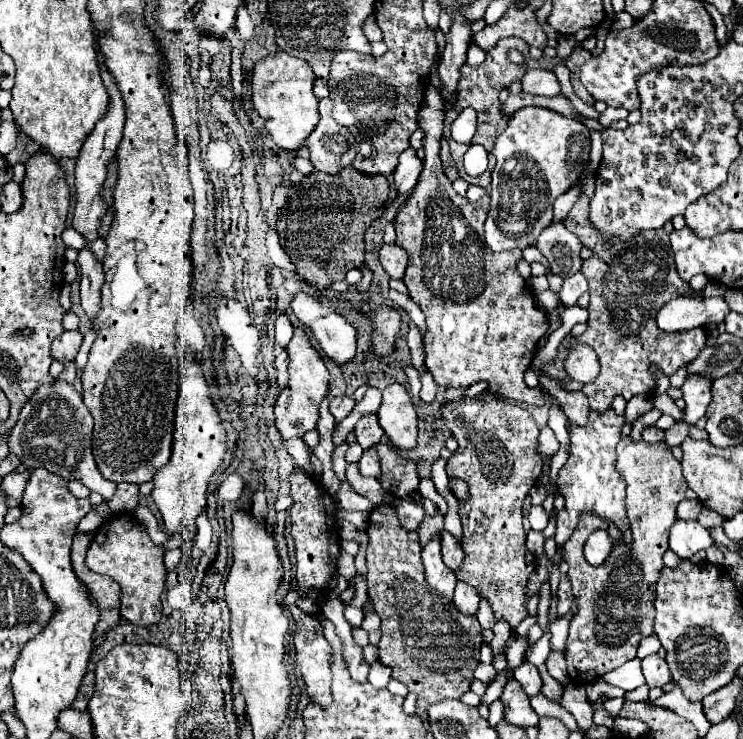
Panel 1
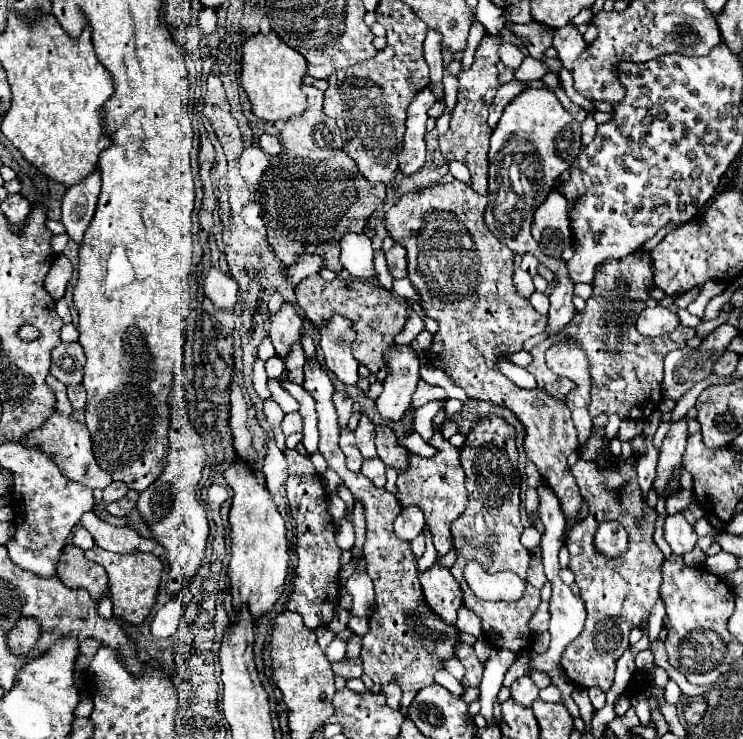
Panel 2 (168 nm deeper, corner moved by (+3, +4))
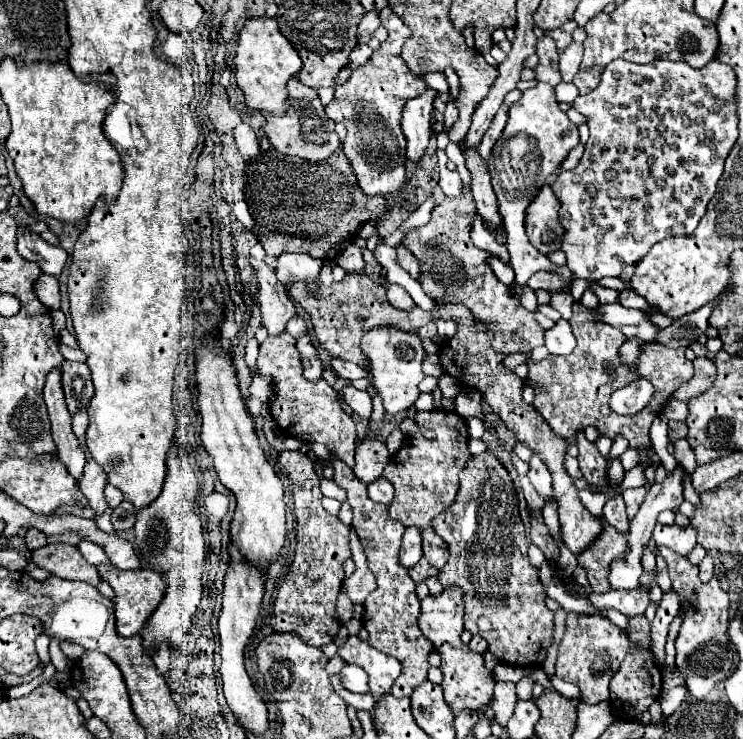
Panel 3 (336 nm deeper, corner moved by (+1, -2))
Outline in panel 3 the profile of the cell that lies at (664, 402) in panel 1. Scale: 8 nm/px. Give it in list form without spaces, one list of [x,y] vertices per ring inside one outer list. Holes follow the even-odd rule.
[[[671,397],[665,404],[662,414],[668,420],[685,421],[688,416],[688,406],[685,402]]]

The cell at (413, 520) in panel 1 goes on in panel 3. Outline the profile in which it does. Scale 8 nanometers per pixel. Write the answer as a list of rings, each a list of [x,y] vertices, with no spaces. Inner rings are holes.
[[[407,527],[403,533],[403,539],[401,539],[401,549],[399,549],[401,565],[411,569],[421,557],[423,557],[423,553],[421,553],[421,531],[417,527]]]

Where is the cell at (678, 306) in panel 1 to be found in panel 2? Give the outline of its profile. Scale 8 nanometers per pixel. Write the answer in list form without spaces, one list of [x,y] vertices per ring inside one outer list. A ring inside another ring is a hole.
[[[645,307],[643,311],[637,313],[635,327],[645,337],[657,337],[657,335],[665,335],[665,333],[671,333],[673,329],[677,329],[679,327],[679,319],[669,309]]]

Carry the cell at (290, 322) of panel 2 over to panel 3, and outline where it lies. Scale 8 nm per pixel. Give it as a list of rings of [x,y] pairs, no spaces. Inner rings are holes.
[[[251,257],[251,265],[257,269],[259,281],[259,309],[263,317],[263,327],[267,327],[269,335],[281,335],[287,327],[287,321],[297,315],[293,301],[289,299],[285,287],[275,279],[273,269],[265,261],[257,261]]]

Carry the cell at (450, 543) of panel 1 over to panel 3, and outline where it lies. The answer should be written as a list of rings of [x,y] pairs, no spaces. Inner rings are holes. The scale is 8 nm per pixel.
[[[445,409],[429,411],[429,413],[417,411],[415,421],[419,425],[435,431],[435,439],[425,439],[419,433],[407,435],[403,439],[401,451],[391,455],[391,461],[383,471],[383,477],[387,481],[391,481],[391,485],[395,487],[395,497],[389,505],[389,513],[393,519],[401,521],[405,527],[415,525],[421,529],[423,555],[433,567],[441,569],[449,559],[449,551],[445,547],[445,541],[433,531],[431,521],[439,513],[447,511],[457,497],[459,471],[465,467],[465,463],[471,457],[471,453],[467,451],[469,433],[467,433],[465,419],[459,417],[455,411],[445,411]]]

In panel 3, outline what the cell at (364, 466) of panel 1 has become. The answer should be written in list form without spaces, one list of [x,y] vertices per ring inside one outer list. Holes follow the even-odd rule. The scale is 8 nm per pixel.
[[[385,477],[369,483],[369,497],[373,501],[379,501],[379,503],[389,505],[391,499],[393,499],[393,485]]]

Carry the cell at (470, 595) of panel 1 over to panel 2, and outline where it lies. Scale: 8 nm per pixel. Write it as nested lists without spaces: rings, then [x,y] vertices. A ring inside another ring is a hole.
[[[461,607],[461,609],[459,609],[457,629],[459,629],[459,631],[465,631],[465,633],[471,633],[473,637],[481,637],[481,635],[483,635],[479,617],[477,617],[473,611],[469,611],[467,607]]]

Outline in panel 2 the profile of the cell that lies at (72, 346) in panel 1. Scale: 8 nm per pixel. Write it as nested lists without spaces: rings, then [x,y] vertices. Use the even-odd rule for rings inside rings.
[[[61,343],[51,353],[51,373],[63,385],[79,385],[83,381],[85,353],[79,343]]]

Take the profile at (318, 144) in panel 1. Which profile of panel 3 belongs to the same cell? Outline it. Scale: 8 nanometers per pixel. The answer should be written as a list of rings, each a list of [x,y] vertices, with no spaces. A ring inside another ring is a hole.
[[[291,79],[287,83],[289,89],[289,103],[291,109],[285,117],[267,117],[265,123],[265,135],[269,137],[271,145],[283,153],[283,155],[297,155],[305,161],[323,161],[339,147],[339,137],[335,133],[333,121],[325,115],[325,107],[319,101],[319,95],[315,89],[299,83],[299,79]]]

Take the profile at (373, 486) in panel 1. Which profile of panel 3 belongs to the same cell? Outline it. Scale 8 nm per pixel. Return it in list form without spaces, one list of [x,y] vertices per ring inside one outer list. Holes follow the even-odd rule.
[[[281,333],[279,337],[267,337],[259,345],[257,367],[263,375],[271,375],[275,379],[273,389],[275,397],[271,401],[271,415],[277,419],[281,431],[285,435],[293,435],[305,443],[323,443],[337,453],[349,467],[355,465],[355,423],[343,411],[337,393],[327,385],[325,379],[321,383],[309,383],[303,377],[303,367],[295,339],[289,333]]]

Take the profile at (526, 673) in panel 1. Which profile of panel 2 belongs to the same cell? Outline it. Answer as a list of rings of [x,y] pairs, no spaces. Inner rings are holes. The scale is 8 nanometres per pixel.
[[[527,675],[517,679],[511,685],[511,699],[517,701],[519,705],[523,705],[523,707],[531,707],[537,697],[539,697],[539,689],[537,689],[537,685]]]

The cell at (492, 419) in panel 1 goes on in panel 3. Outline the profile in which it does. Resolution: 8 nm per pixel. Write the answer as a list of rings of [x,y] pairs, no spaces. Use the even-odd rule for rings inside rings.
[[[485,451],[477,457],[471,457],[469,463],[463,467],[459,475],[459,493],[443,515],[437,515],[433,519],[433,529],[439,537],[445,539],[449,547],[449,561],[439,571],[439,581],[443,587],[459,585],[463,589],[465,599],[465,629],[471,633],[481,633],[477,629],[477,619],[485,617],[491,621],[493,629],[489,633],[483,633],[485,641],[489,643],[489,651],[501,661],[509,665],[541,665],[547,655],[547,647],[553,641],[553,611],[545,605],[545,589],[539,581],[537,569],[529,563],[527,555],[527,535],[525,527],[519,517],[519,505],[517,505],[517,493],[513,479],[509,477],[509,471],[503,467],[503,463],[491,453]]]

